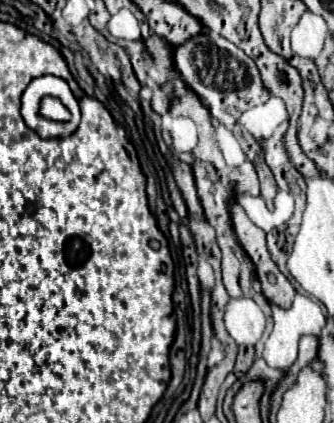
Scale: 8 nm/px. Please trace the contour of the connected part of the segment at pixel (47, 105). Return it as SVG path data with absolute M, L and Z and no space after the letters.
M49 96L42 99L40 114L54 121L66 122L71 119L71 114L66 107L58 99Z

